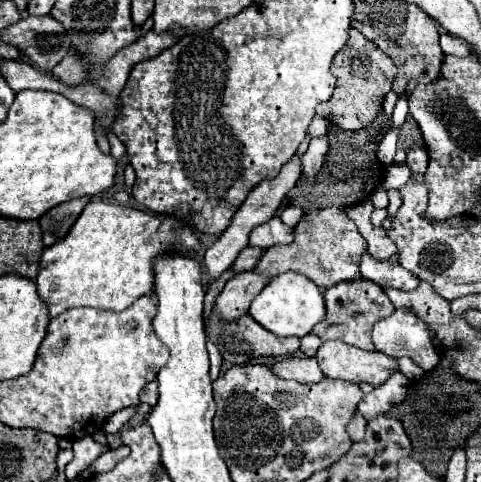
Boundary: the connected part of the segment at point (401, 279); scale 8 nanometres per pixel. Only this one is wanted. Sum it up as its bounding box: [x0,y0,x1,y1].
[360,252,419,292]

